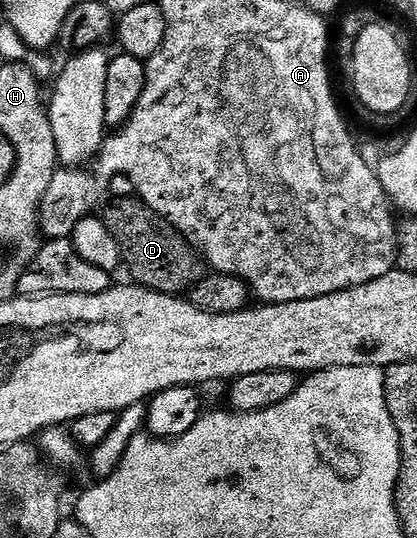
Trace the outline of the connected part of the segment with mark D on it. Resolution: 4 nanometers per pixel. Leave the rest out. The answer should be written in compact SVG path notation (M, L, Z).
M118 198L110 201L103 213L103 221L115 236L121 249L124 265L129 265L133 273L132 281L149 290L158 290L164 294L188 295L199 280L207 273L207 263L199 253L198 247L190 242L180 230L176 230L166 218L159 215L142 202L140 198Z

